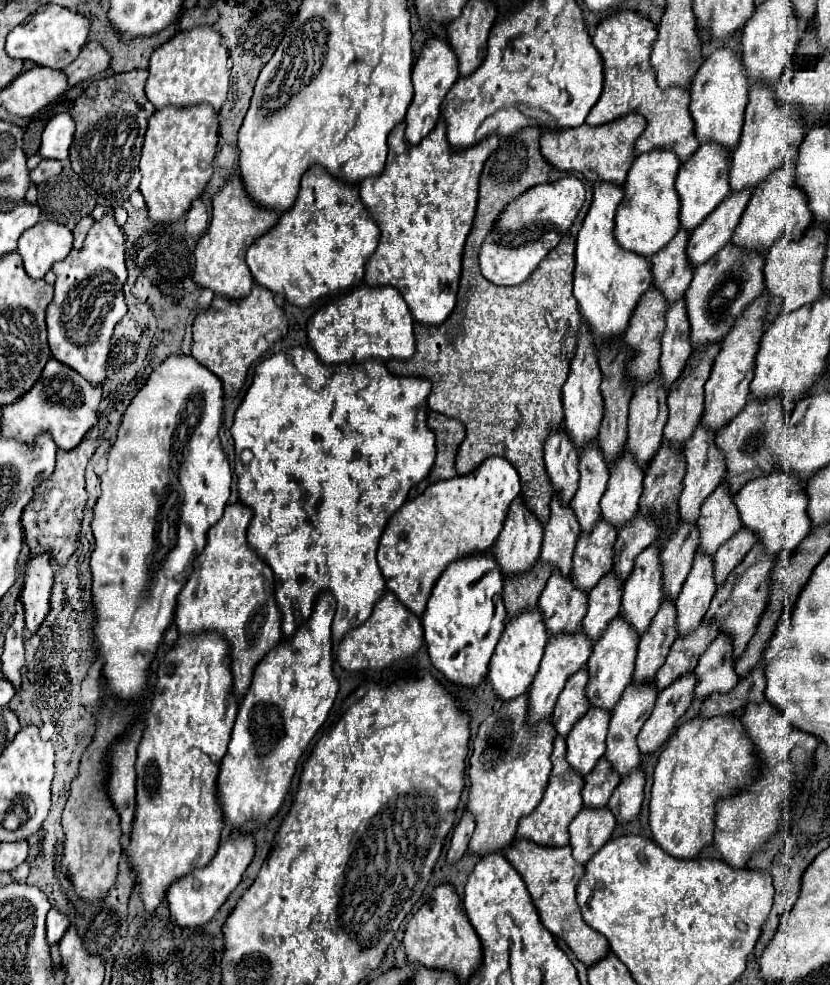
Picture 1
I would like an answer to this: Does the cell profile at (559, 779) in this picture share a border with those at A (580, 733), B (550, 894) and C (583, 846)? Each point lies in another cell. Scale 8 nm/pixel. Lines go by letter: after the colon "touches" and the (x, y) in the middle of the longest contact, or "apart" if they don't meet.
A: touches (568, 762)
B: touches (540, 844)
C: touches (570, 823)

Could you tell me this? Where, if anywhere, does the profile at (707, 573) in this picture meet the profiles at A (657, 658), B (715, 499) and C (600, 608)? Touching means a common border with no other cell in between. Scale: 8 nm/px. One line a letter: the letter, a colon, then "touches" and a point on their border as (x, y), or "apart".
A: touches (675, 620)
B: touches (705, 553)
C: apart

